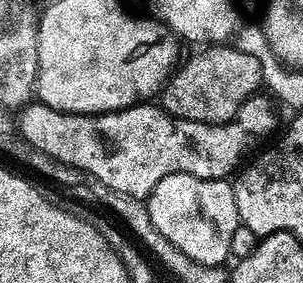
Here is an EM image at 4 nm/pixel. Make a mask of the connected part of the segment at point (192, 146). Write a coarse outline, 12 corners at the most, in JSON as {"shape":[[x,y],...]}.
{"shape":[[255,93],[227,123],[158,105],[69,115],[31,101],[16,131],[145,201],[172,173],[233,176],[279,130]]}

